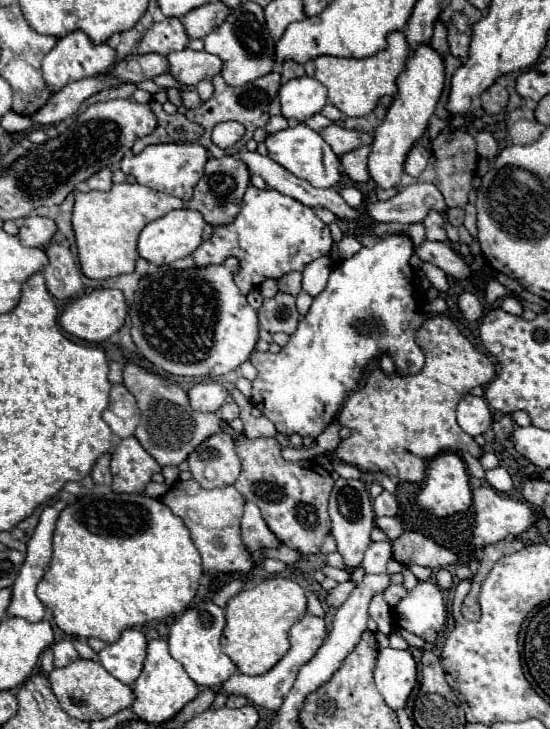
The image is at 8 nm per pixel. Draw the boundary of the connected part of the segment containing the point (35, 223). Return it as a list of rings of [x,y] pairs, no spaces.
[[[29,215],[19,223],[19,239],[25,247],[47,245],[55,233],[57,233],[57,225],[49,217]]]

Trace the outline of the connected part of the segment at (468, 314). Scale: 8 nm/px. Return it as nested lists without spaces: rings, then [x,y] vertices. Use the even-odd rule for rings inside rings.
[[[461,293],[457,305],[459,305],[461,315],[469,321],[477,321],[483,315],[483,307],[481,307],[479,299],[473,293]]]

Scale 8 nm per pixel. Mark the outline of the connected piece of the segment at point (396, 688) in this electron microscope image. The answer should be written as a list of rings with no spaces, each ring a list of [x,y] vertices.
[[[391,647],[379,649],[375,665],[375,685],[393,711],[405,709],[415,683],[417,667],[409,651],[395,651]]]

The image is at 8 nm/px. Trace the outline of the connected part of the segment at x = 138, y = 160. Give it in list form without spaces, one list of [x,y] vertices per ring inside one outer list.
[[[163,143],[163,145],[149,145],[145,147],[143,153],[133,155],[131,159],[125,157],[121,161],[121,171],[125,175],[133,175],[141,185],[189,201],[193,195],[193,187],[203,177],[205,161],[207,161],[207,151],[199,143]]]

